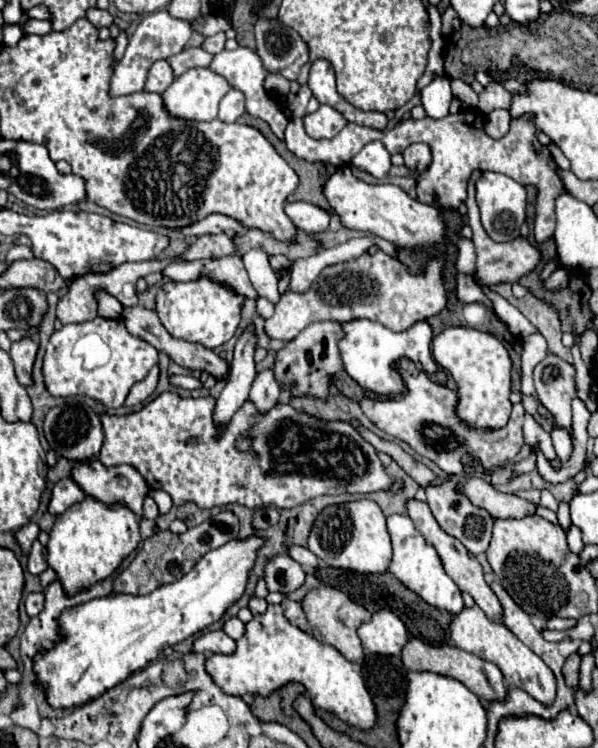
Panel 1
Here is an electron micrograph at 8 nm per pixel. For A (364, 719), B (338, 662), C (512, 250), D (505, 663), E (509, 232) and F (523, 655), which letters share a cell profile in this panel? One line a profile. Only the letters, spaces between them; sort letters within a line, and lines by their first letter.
A B
C
D F
E

